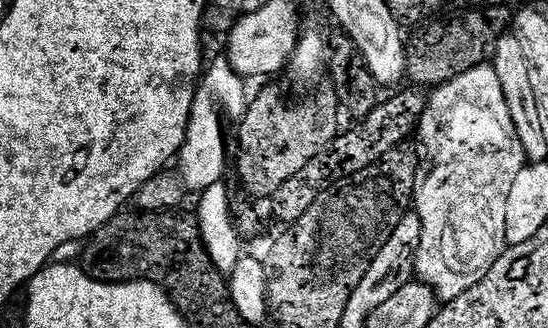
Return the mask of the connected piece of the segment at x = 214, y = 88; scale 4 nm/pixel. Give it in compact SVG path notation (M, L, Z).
M221 58L213 65L204 69L201 83L198 87L191 114L189 129L185 135L185 145L179 153L179 171L185 179L185 187L190 193L206 192L211 186L222 183L225 176L225 128L221 125L221 104L234 118L244 116L251 99L250 93L245 93L246 81L229 64L228 59Z

